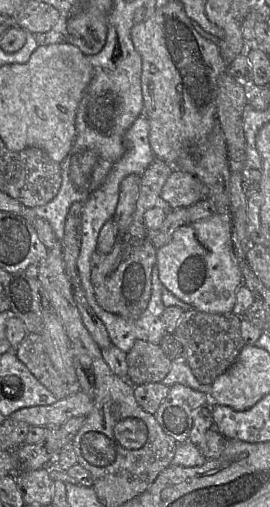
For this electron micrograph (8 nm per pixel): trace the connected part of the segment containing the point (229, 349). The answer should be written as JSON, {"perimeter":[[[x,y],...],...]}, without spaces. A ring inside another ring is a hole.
{"perimeter":[[[187,310],[173,332],[184,349],[184,360],[200,383],[212,385],[236,361],[245,343],[241,335],[242,317],[234,312],[208,313]]]}

